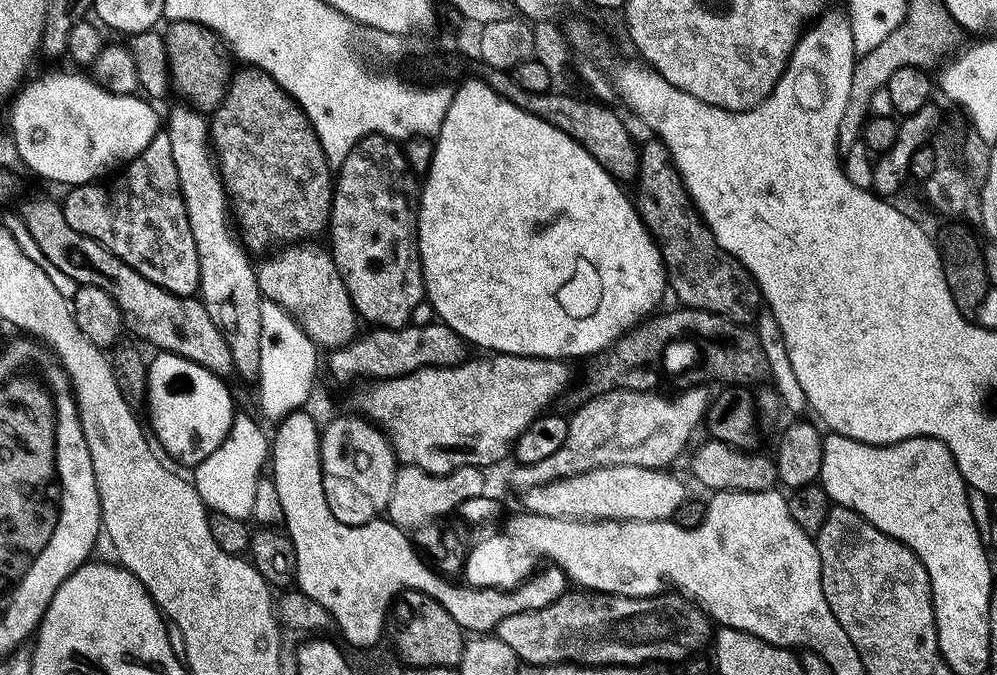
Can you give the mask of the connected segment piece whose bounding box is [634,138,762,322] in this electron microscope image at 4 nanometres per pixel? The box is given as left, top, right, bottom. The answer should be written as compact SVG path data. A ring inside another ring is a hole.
M648 138L645 144L639 145L638 151L640 153L638 173L640 189L637 190L636 196L634 192L636 213L640 215L640 221L648 227L648 233L660 248L667 283L671 287L672 284L676 287L679 303L683 307L701 312L713 312L729 320L751 321L762 307L760 287L757 286L756 279L729 252L722 250L722 246L718 246L718 242L712 237L712 231L704 224L704 220L696 210L696 205L688 197L680 172L672 165L672 155L668 152L668 147L661 140Z

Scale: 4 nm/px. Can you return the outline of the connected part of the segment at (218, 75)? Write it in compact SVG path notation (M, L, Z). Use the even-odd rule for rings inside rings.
M173 20L167 26L169 28L163 29L162 35L171 87L184 99L181 101L187 102L191 107L205 114L215 112L228 93L228 84L234 75L234 60L228 45L218 33L198 22Z

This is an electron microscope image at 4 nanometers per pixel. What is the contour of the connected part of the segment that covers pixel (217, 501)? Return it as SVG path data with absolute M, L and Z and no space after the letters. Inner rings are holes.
M240 411L235 413L227 438L219 444L213 454L210 454L210 457L195 465L193 471L195 474L192 474L193 484L205 507L209 511L247 521L252 516L258 480L269 456L270 442L267 434L265 436L259 424L250 415Z

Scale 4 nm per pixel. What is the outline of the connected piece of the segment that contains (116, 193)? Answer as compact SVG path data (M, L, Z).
M157 131L155 138L146 146L146 150L142 150L133 160L127 161L123 165L121 174L117 180L109 179L107 182L93 182L91 184L77 184L69 187L68 192L62 197L62 205L65 214L65 220L80 235L86 235L87 238L94 238L94 242L98 242L106 250L110 250L118 258L122 258L122 262L126 262L138 274L142 274L142 278L146 278L150 282L154 282L158 286L162 286L168 292L173 292L179 296L196 296L200 286L200 271L198 270L198 250L194 246L194 234L190 234L190 222L186 214L186 206L184 199L180 193L180 183L178 182L178 169L174 166L174 154L170 150L170 138L167 131Z

